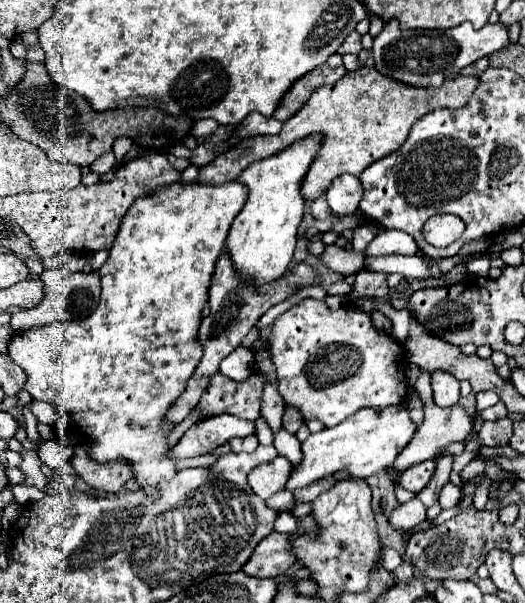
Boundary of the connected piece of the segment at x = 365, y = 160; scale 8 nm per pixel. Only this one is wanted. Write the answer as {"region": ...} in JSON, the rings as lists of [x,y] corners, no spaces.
{"region":[[[368,66],[358,68],[356,72],[348,72],[344,78],[340,78],[334,86],[320,86],[310,96],[310,100],[306,100],[306,104],[292,118],[284,122],[278,134],[250,136],[240,140],[230,150],[218,154],[210,164],[202,166],[198,182],[204,184],[232,182],[254,160],[268,158],[312,132],[322,132],[324,134],[322,150],[316,156],[314,164],[310,166],[302,184],[304,198],[314,200],[328,190],[334,178],[342,174],[358,176],[372,162],[398,150],[402,142],[406,142],[414,122],[424,114],[436,108],[466,106],[476,86],[478,86],[478,76],[456,76],[446,80],[440,88],[414,88],[414,86],[406,86],[404,82],[394,82],[394,78],[386,78],[384,74],[378,74],[378,70],[374,68]]]}

